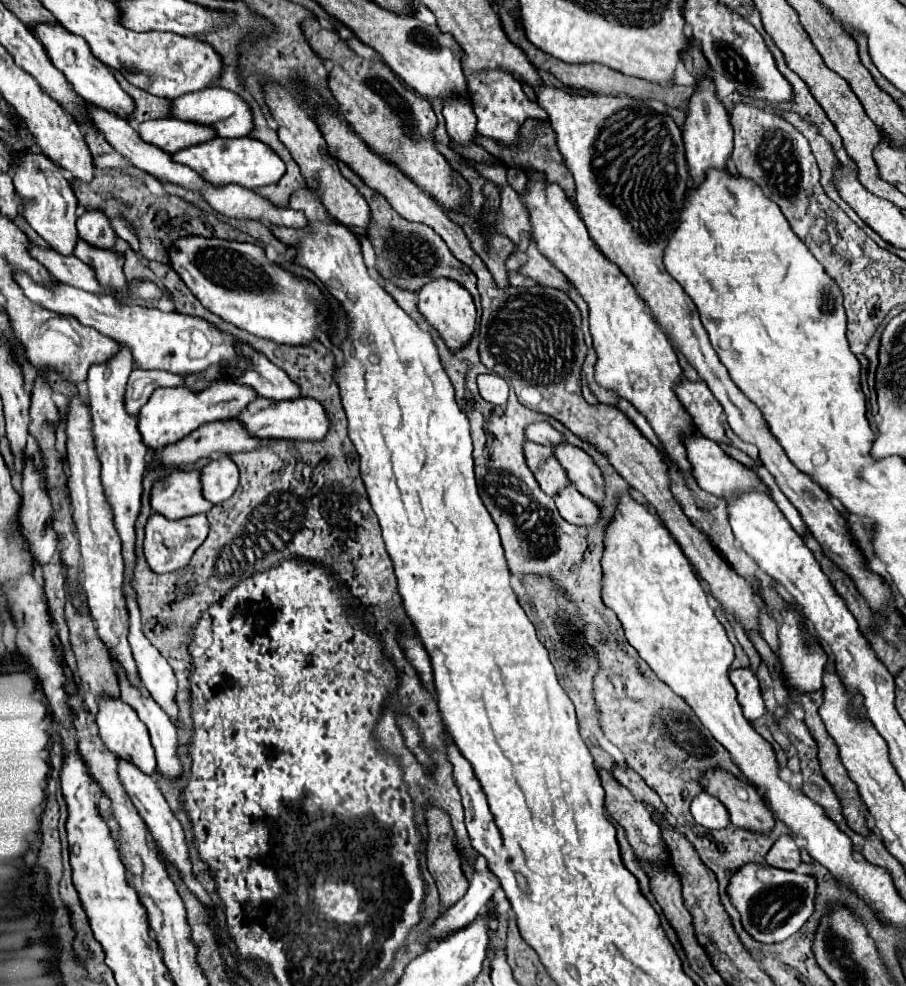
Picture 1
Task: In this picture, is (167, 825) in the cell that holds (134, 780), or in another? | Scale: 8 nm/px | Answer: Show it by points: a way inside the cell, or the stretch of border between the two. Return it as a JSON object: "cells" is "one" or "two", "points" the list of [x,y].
{"cells":"one","points":[[150,804]]}

